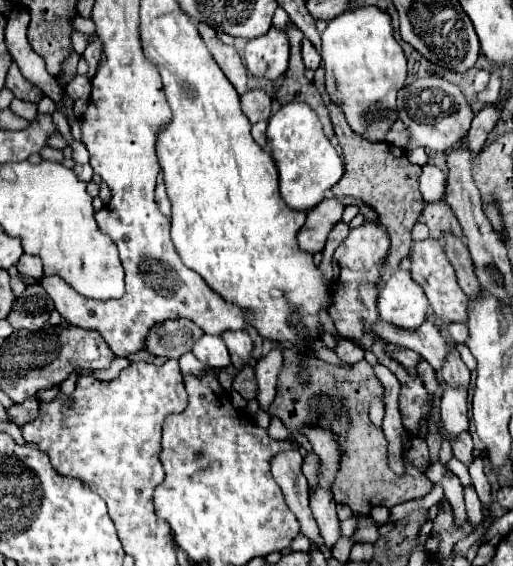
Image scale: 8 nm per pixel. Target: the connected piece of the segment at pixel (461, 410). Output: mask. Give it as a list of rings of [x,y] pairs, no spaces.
[[[442,383],[442,399],[440,399],[440,417],[446,425],[450,435],[458,435],[460,431],[468,429],[468,389],[466,387],[452,387]]]

